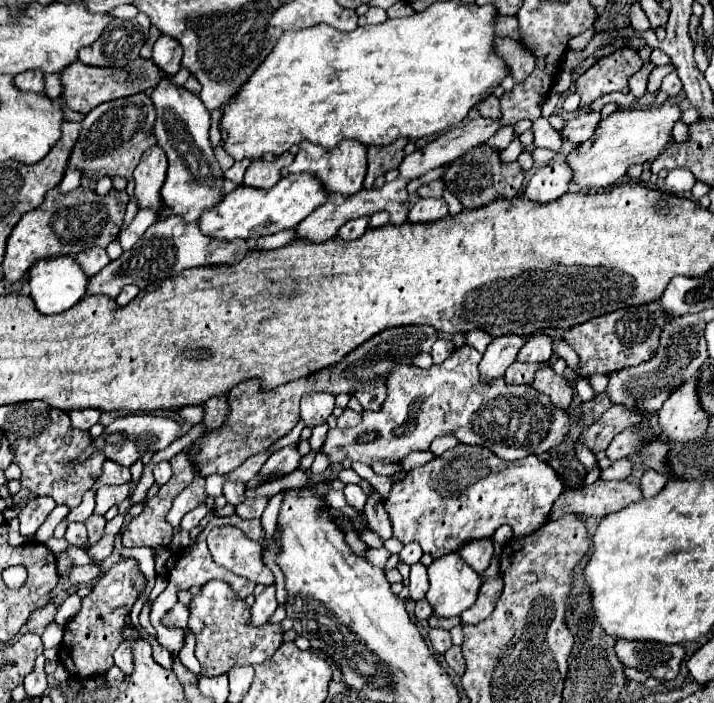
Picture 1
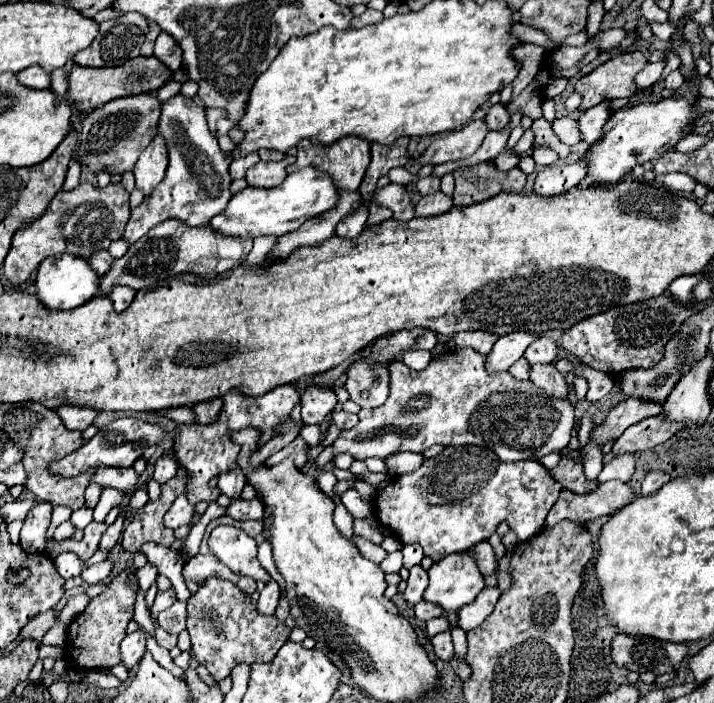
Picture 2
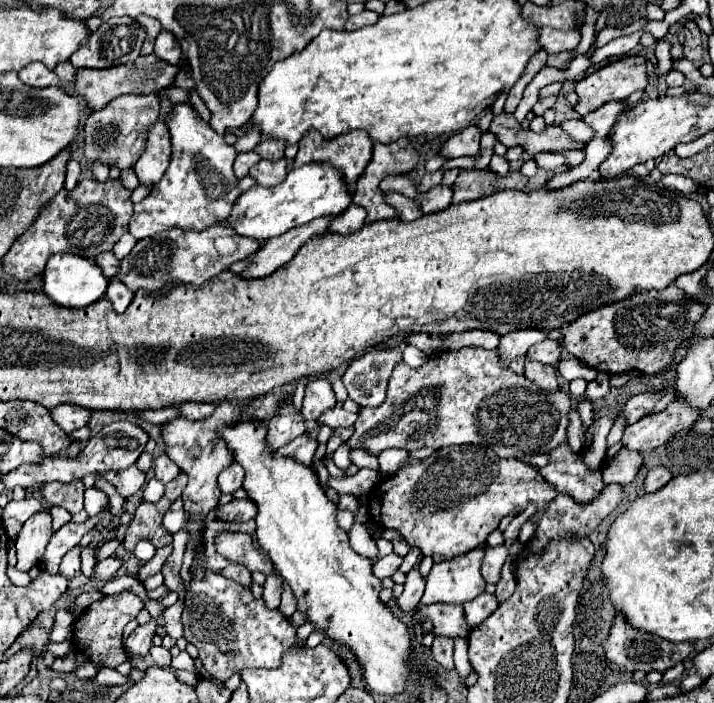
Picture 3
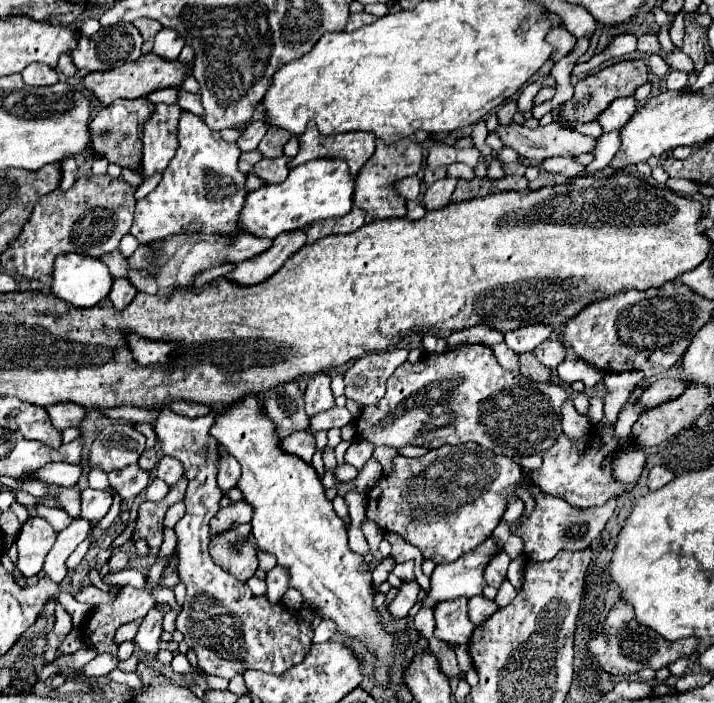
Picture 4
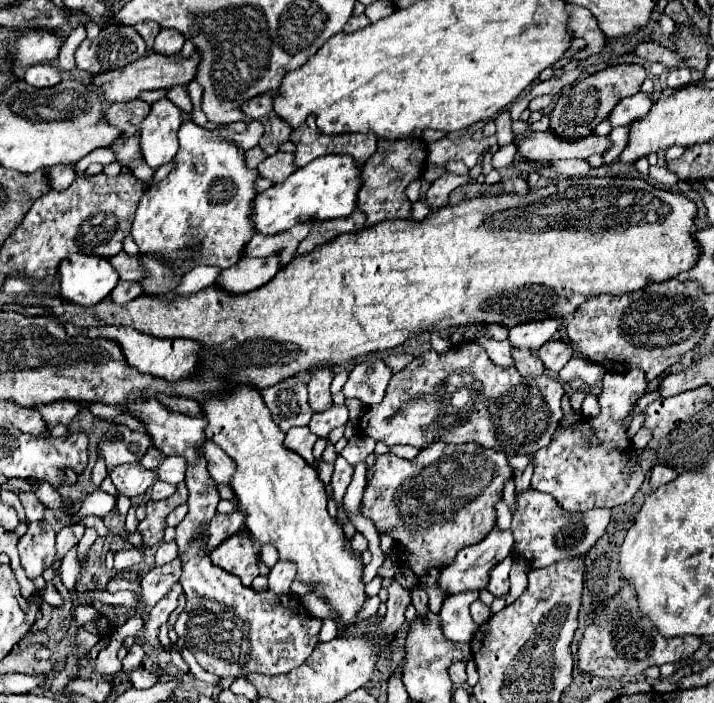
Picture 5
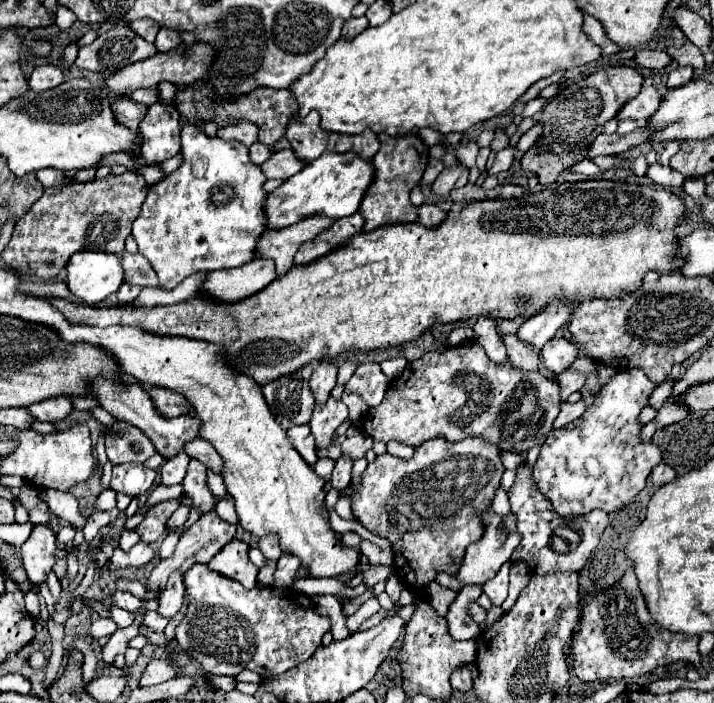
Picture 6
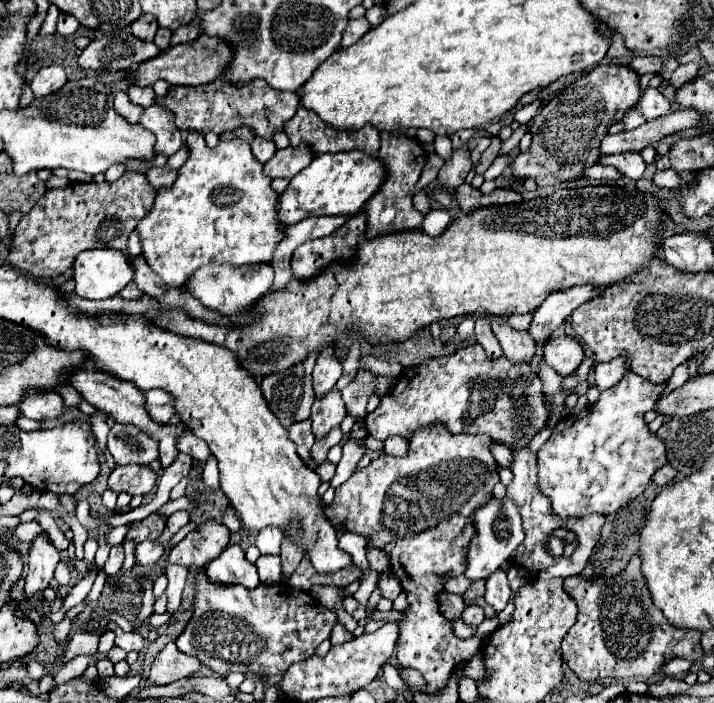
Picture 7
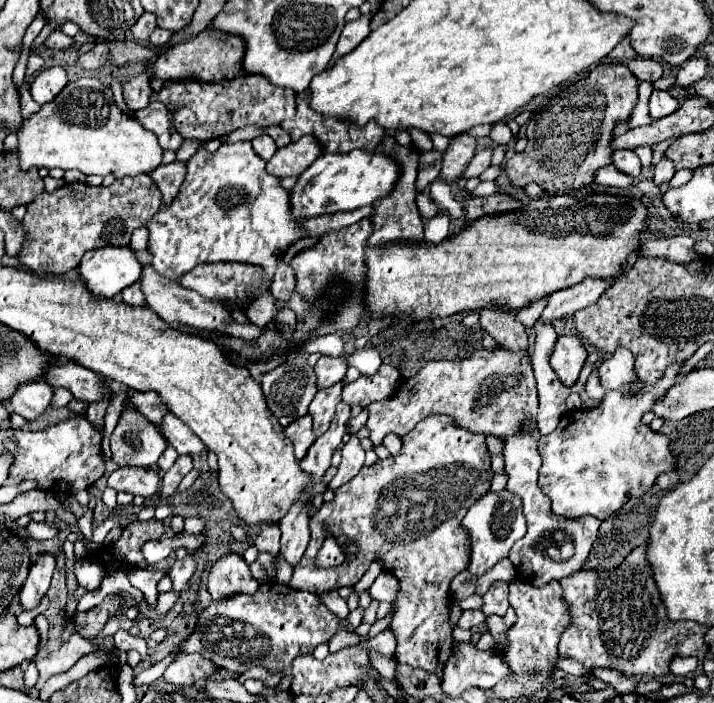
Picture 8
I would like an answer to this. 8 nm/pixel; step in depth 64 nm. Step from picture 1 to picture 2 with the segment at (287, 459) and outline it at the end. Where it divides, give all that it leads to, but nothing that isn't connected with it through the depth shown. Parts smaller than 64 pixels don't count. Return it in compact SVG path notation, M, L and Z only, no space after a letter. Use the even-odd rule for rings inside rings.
M298 436L298 438L296 438L294 442L290 442L286 448L282 448L282 450L276 452L276 454L272 454L272 456L268 458L266 466L274 466L274 464L290 458L298 468L302 468L302 466L308 462L308 448L310 448L310 446Z

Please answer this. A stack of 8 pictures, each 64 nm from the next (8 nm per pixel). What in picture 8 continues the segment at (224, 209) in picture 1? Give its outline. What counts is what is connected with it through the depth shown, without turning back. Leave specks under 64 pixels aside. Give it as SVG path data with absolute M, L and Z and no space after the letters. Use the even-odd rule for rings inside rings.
M352 150L348 154L322 154L308 170L304 170L298 184L292 188L292 214L296 218L312 218L374 204L392 194L398 178L398 162L388 154L384 156L384 152Z

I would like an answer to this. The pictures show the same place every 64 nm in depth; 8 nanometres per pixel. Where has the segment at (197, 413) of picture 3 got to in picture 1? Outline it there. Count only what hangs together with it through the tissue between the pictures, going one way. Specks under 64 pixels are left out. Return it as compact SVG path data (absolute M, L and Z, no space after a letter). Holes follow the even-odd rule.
M216 396L212 400L206 400L202 404L204 408L204 424L206 424L206 430L212 430L212 428L220 428L220 424L224 424L226 416L228 416L228 402L226 402L226 396Z

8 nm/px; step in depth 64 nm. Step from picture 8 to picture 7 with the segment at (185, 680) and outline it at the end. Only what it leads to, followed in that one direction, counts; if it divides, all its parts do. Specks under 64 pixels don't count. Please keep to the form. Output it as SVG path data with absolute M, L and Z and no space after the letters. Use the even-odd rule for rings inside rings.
M170 642L156 658L156 662L150 668L148 682L150 684L170 684L180 678L190 678L202 668L202 662L194 656L182 654L174 642Z

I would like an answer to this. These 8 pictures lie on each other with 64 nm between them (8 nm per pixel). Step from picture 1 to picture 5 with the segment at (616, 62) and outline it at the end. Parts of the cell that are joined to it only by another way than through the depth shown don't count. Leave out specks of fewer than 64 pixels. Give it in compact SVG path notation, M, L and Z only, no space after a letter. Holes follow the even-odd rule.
M618 64L604 68L580 82L574 82L566 94L558 94L550 110L550 132L564 140L580 140L582 136L590 136L594 128L610 116L612 108L622 98L640 92L644 78L646 78L646 70L640 64Z

